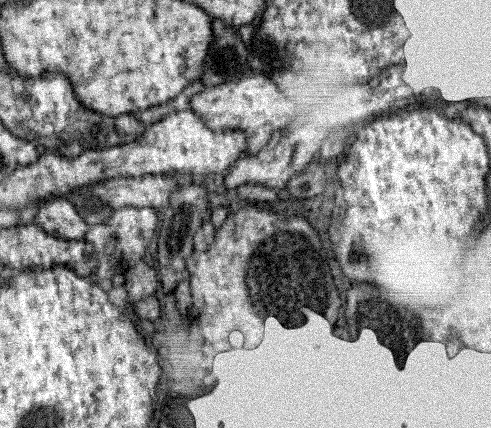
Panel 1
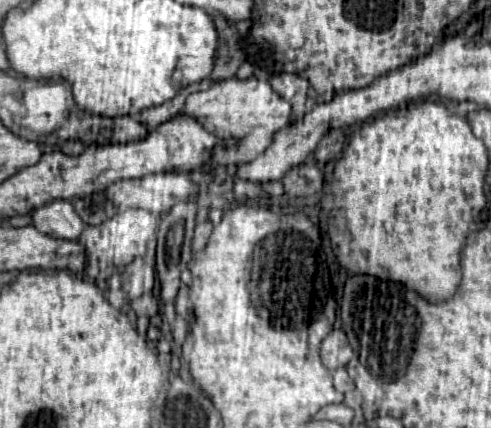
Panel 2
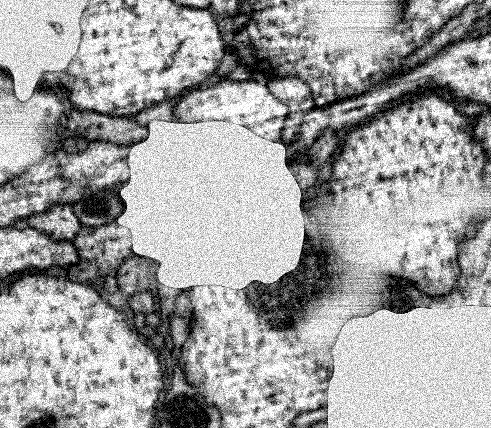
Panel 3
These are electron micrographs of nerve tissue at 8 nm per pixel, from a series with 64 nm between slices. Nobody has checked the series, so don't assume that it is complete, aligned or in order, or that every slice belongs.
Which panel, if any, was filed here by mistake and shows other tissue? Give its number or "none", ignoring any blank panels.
none

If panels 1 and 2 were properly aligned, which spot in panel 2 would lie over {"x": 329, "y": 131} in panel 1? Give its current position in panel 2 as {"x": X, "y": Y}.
{"x": 329, "y": 131}

